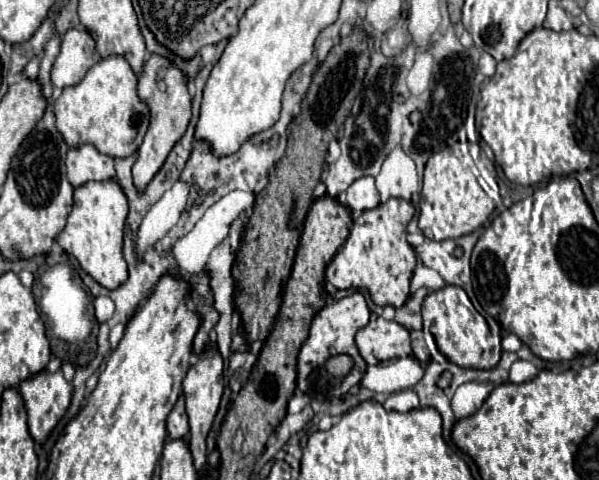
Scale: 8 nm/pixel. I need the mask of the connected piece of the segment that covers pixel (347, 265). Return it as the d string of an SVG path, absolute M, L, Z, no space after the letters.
M389 198L385 204L359 214L349 238L329 262L325 280L341 290L365 288L377 306L401 308L409 298L409 282L417 264L415 250L407 242L407 224L413 214L415 208L401 198Z

